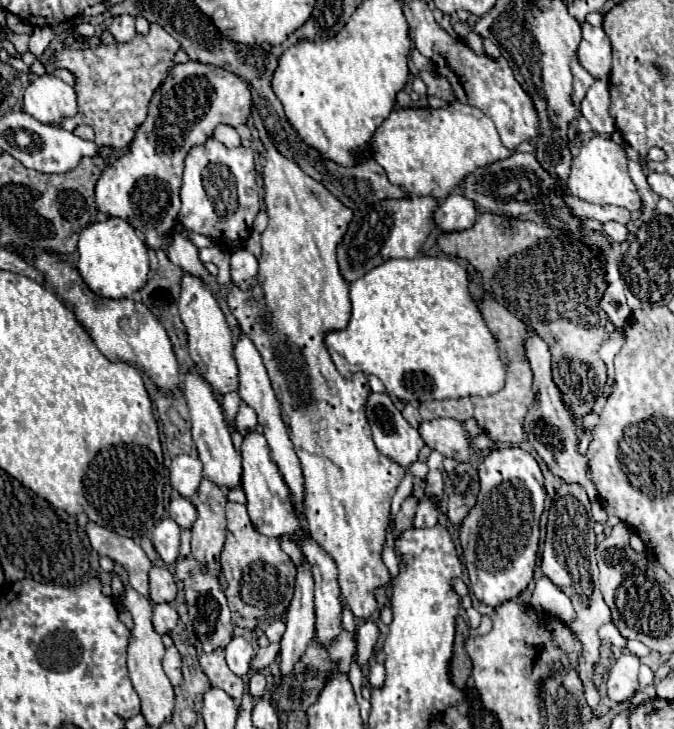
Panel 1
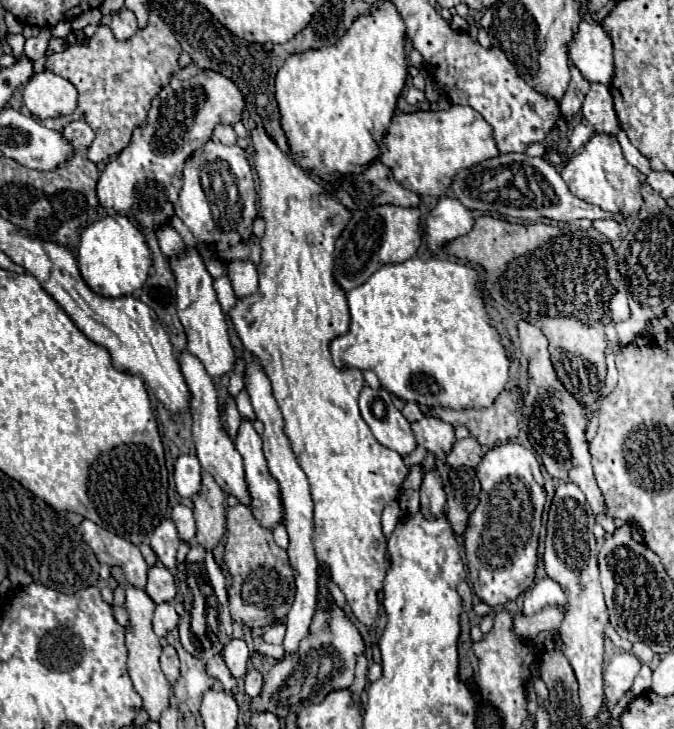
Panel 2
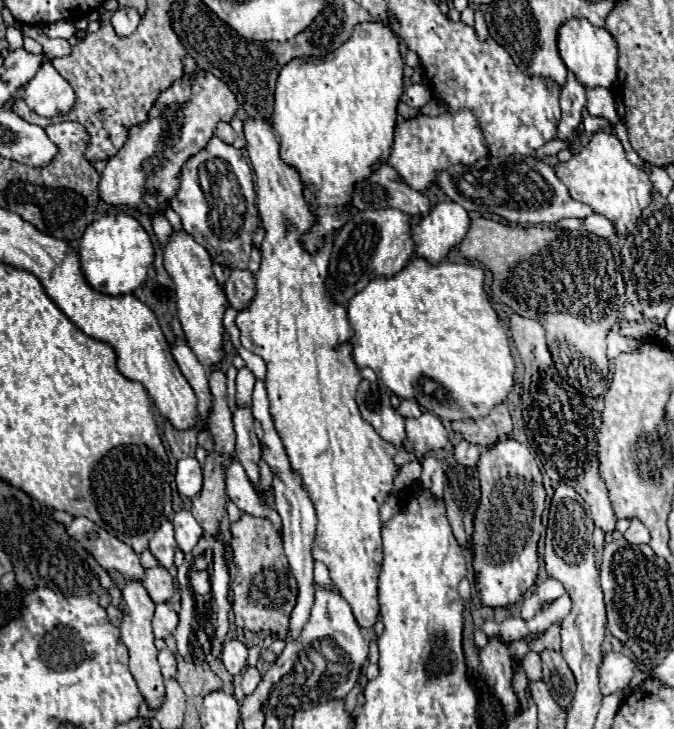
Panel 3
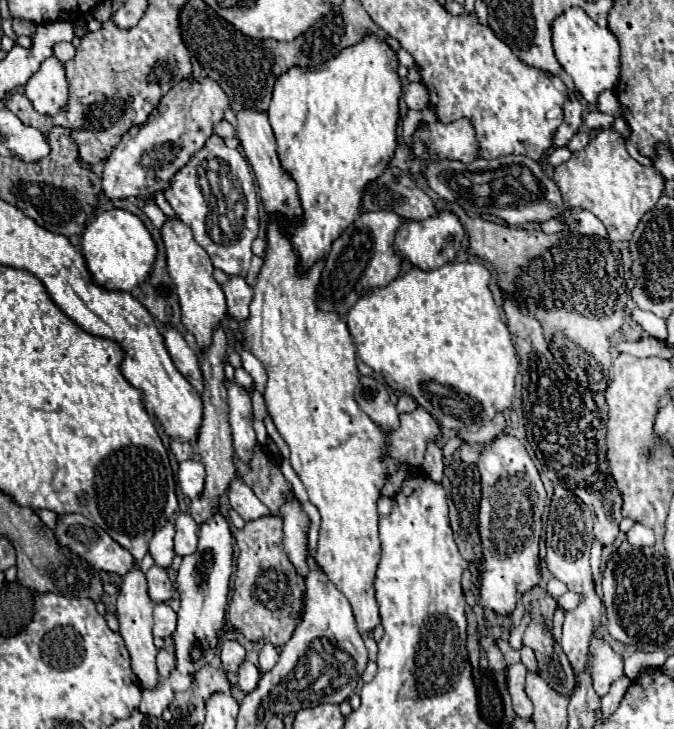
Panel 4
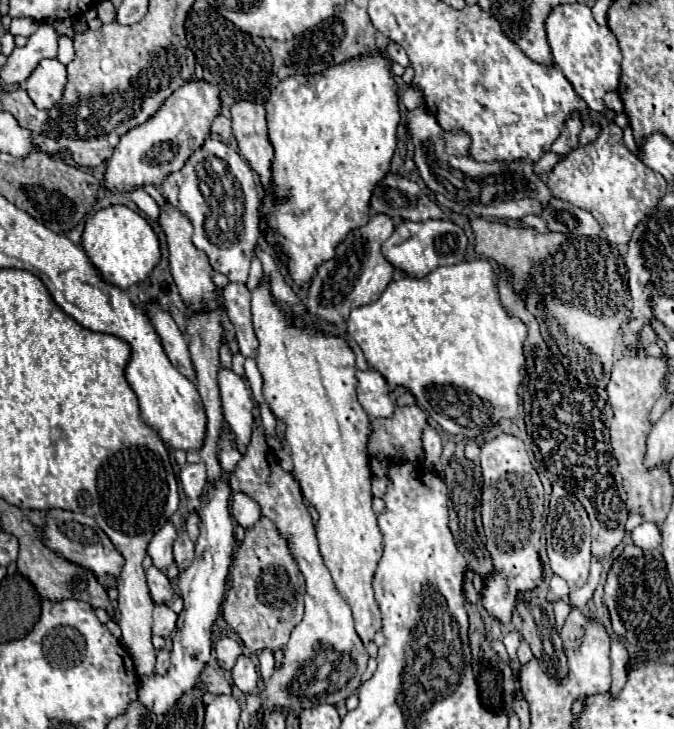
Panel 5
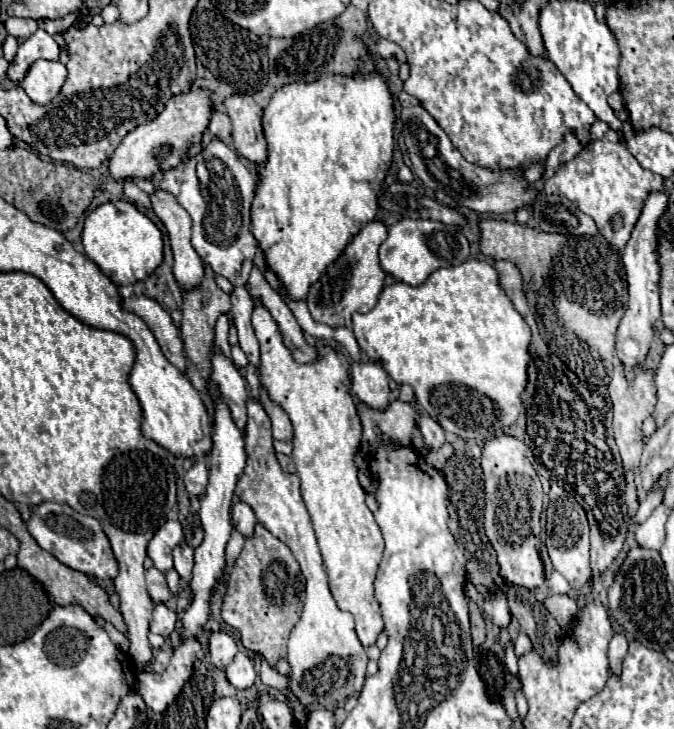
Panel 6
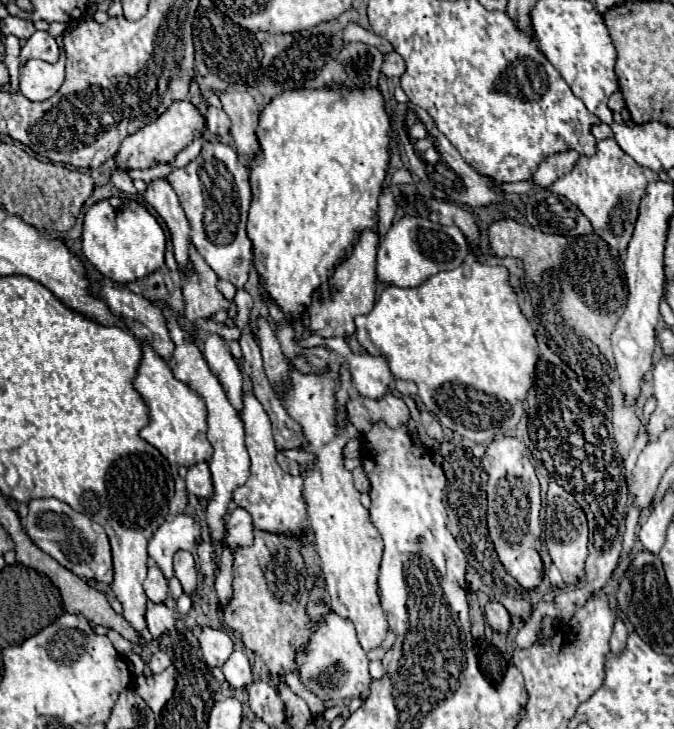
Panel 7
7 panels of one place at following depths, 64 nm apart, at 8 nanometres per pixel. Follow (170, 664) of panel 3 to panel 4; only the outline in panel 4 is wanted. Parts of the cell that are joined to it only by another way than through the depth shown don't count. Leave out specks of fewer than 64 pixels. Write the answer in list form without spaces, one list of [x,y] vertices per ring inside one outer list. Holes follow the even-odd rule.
[[[160,650],[158,652],[158,672],[162,678],[168,678],[168,674],[174,670],[174,658],[166,652],[166,650]]]

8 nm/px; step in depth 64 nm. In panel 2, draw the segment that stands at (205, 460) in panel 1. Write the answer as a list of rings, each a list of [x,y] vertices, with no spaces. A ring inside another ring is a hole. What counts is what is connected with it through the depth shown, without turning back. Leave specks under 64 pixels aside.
[[[182,352],[178,360],[180,360],[180,366],[182,366],[182,376],[184,376],[188,392],[190,392],[192,436],[194,436],[194,444],[196,444],[196,452],[198,452],[198,460],[202,464],[202,470],[210,472],[224,492],[238,496],[244,506],[250,506],[250,494],[248,494],[248,486],[246,486],[246,480],[244,480],[242,458],[240,458],[238,450],[234,448],[234,442],[230,440],[230,436],[224,428],[214,380],[206,374],[202,362],[198,358],[194,358],[190,352]]]

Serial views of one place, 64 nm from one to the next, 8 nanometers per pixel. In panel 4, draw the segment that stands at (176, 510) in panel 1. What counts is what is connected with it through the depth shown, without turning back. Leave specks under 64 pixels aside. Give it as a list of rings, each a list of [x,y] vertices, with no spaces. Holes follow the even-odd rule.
[[[178,514],[174,526],[176,526],[176,538],[174,538],[176,554],[178,556],[192,554],[196,550],[196,544],[198,544],[200,524],[196,524],[190,514]]]

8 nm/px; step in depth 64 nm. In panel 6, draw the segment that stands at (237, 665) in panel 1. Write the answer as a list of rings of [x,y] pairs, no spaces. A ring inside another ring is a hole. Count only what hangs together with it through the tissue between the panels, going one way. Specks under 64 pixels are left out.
[[[212,632],[210,634],[208,654],[210,654],[210,660],[216,668],[224,670],[232,662],[232,658],[236,656],[236,652],[238,652],[238,646],[228,634],[224,634],[224,632]]]

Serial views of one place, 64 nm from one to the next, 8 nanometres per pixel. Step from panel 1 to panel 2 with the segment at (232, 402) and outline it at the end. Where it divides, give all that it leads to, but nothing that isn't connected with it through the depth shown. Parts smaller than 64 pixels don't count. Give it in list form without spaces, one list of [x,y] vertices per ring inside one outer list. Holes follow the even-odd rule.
[[[238,358],[236,361],[236,368],[234,368],[234,372],[232,372],[232,376],[230,376],[230,384],[228,384],[228,396],[232,396],[232,398],[236,398],[238,396],[238,392],[244,388],[244,380],[242,380],[242,368],[246,367],[246,363]]]

